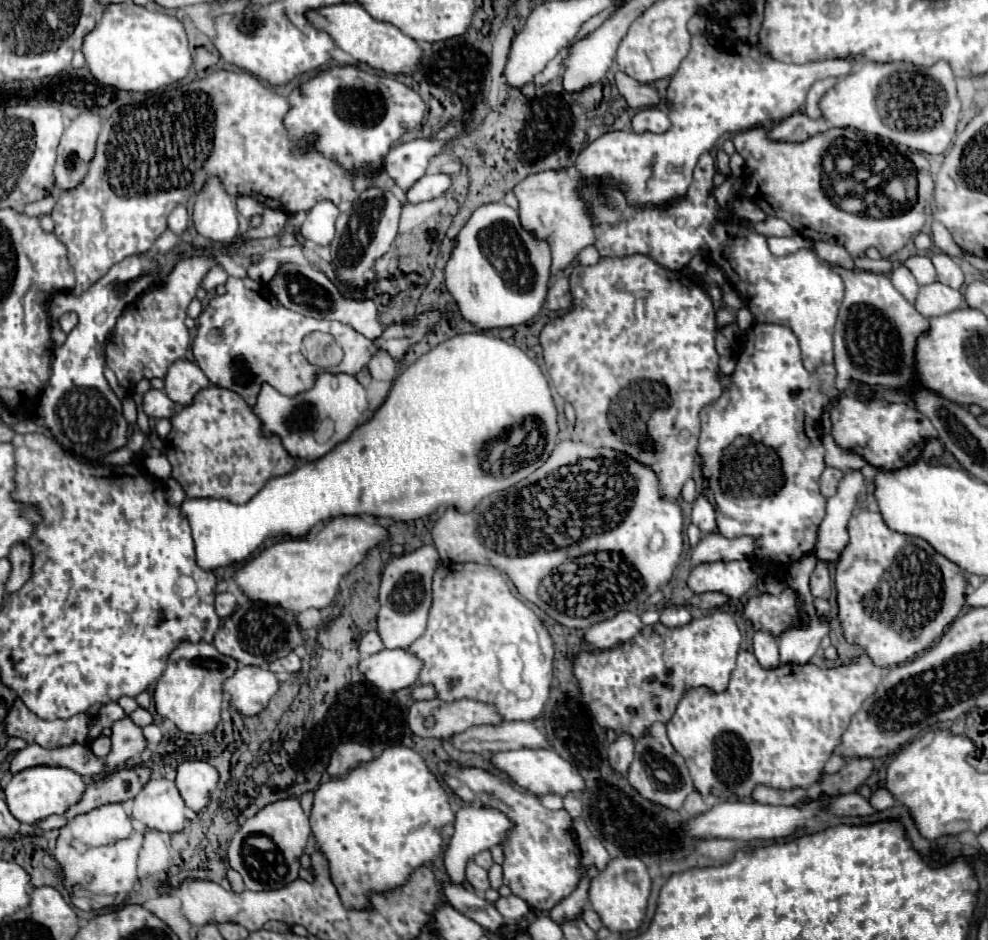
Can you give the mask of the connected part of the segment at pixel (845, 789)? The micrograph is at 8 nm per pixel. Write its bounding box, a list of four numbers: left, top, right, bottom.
[821,759,873,797]

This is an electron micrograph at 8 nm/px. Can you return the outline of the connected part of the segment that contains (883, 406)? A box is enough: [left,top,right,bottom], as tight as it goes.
[831,397,937,471]

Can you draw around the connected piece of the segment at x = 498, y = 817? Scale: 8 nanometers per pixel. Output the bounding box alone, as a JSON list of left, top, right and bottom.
[443,805,511,883]

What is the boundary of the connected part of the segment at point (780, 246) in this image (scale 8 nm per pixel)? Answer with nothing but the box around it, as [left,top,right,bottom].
[767,234,814,255]

